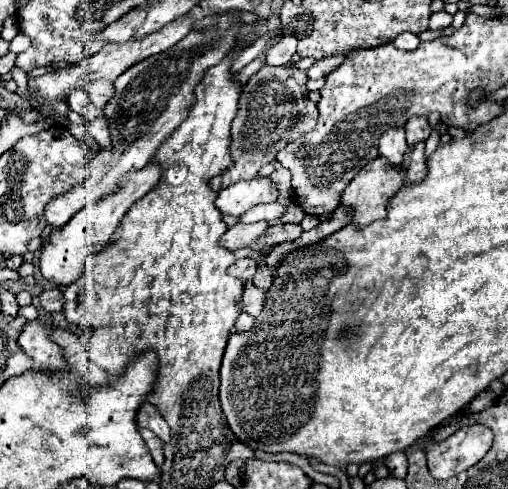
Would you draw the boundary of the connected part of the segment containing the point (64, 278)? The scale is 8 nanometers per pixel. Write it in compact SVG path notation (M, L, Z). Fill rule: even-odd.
M148 163L144 167L144 171L136 171L136 175L132 175L132 179L128 179L128 183L124 183L124 187L120 187L120 191L116 195L108 195L108 199L102 199L100 203L80 209L64 227L54 229L52 237L42 245L42 253L40 253L42 275L60 289L74 283L72 281L74 277L70 273L76 273L76 279L80 279L80 275L86 267L88 255L102 251L110 243L112 235L120 227L128 209L138 199L142 199L158 183L158 179L160 179L160 167L156 167L156 163Z

